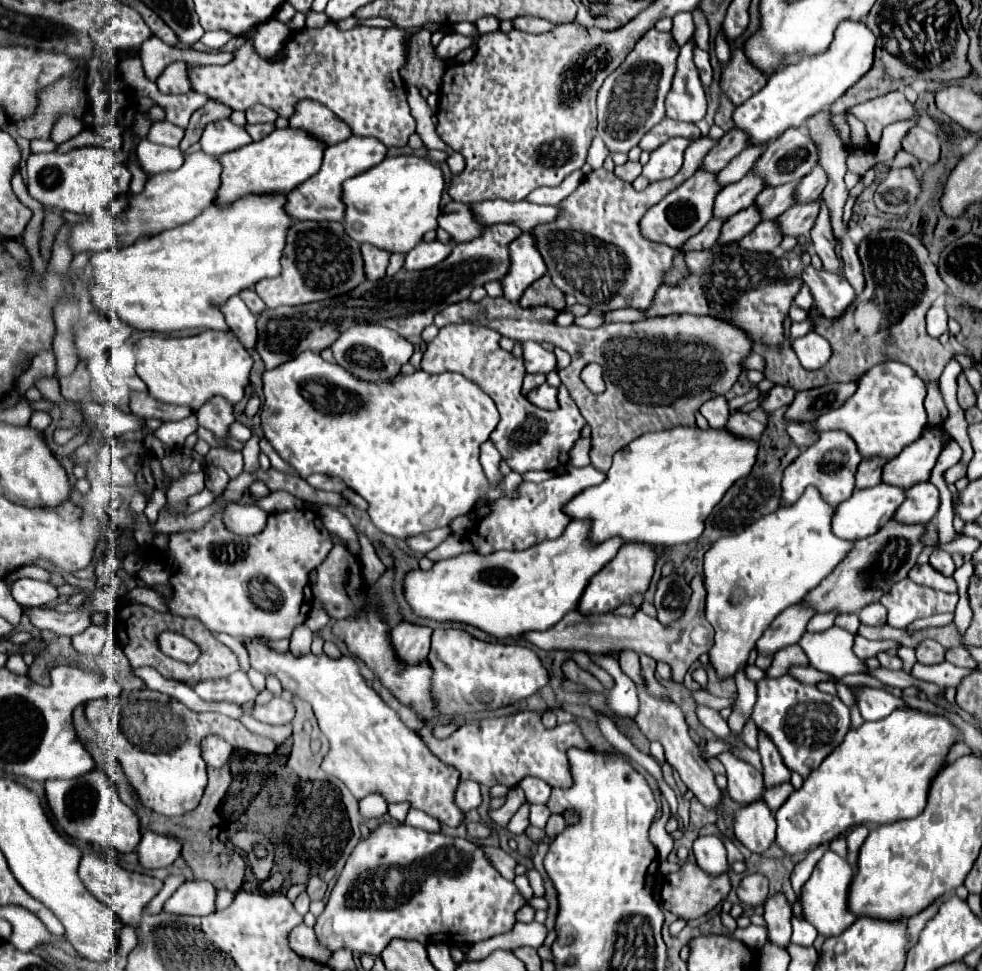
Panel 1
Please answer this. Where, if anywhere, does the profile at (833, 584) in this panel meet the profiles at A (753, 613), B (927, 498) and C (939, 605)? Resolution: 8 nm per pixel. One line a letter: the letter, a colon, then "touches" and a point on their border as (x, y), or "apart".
A: touches (826, 575)
B: touches (906, 523)
C: touches (892, 587)

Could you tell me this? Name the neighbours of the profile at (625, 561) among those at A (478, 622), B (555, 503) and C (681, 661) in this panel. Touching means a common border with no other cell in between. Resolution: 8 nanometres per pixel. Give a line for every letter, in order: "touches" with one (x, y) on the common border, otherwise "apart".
A: touches (596, 573)
B: apart
C: touches (593, 614)

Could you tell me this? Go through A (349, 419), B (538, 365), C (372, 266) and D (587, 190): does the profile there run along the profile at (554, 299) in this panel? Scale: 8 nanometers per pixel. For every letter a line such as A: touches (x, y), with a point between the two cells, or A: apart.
A: apart
B: apart
C: apart
D: touches (555, 285)

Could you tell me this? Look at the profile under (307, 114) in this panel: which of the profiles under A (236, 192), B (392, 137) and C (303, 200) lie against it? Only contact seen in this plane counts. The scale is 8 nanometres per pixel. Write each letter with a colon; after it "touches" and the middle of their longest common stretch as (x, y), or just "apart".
A: touches (309, 135)
B: touches (325, 107)
C: touches (339, 140)

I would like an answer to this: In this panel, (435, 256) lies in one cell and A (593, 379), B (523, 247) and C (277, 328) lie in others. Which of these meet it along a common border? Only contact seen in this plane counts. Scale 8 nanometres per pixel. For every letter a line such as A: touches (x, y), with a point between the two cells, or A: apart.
A: apart
B: apart
C: touches (430, 267)

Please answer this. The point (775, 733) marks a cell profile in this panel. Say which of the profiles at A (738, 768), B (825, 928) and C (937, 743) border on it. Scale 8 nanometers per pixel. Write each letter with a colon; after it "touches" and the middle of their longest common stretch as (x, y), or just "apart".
A: apart
B: apart
C: touches (828, 755)

